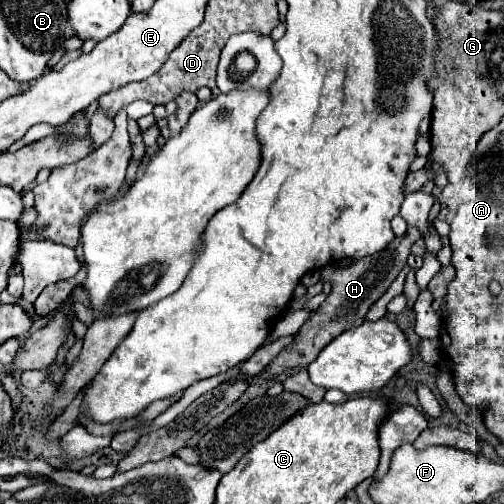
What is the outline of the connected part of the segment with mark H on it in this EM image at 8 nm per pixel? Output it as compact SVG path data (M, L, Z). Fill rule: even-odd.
M413 227L407 229L407 233L403 237L395 237L391 241L391 245L385 251L379 251L365 259L355 261L351 267L345 269L331 269L327 267L323 271L323 277L331 277L331 285L333 291L327 295L327 299L315 309L311 311L309 319L303 323L303 327L297 331L295 339L291 345L287 345L265 369L263 375L259 375L261 381L269 381L269 379L277 379L281 373L285 373L287 369L297 369L297 367L307 367L315 355L337 335L341 335L341 331L347 331L351 327L357 327L365 321L365 315L369 311L369 307L389 289L389 285L395 281L395 277L399 275L399 271L405 267L407 257L409 257L409 249L411 245L421 237L421 233Z

